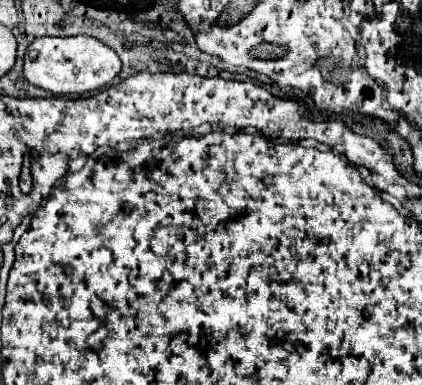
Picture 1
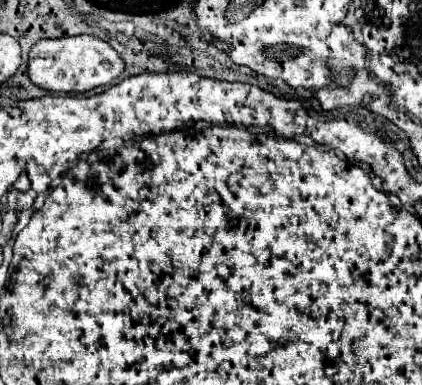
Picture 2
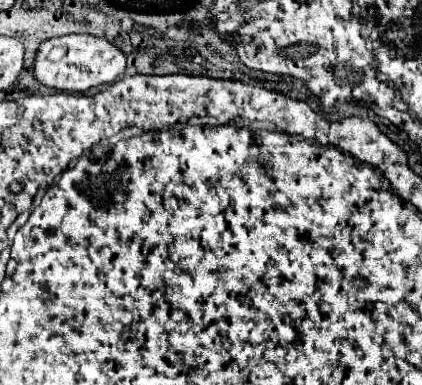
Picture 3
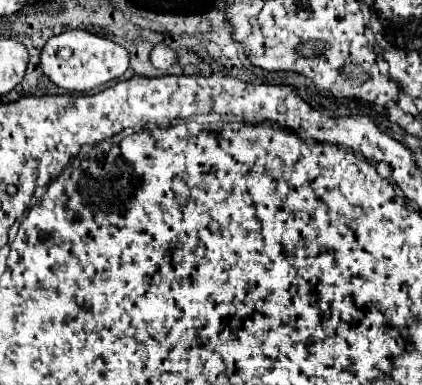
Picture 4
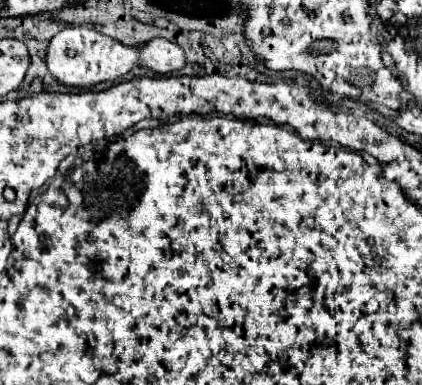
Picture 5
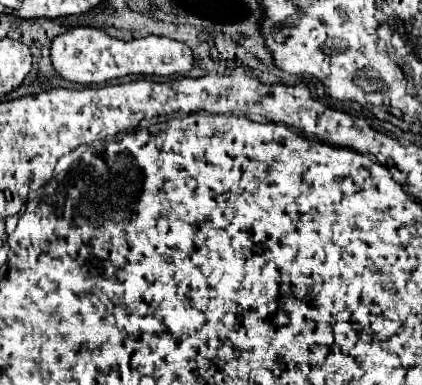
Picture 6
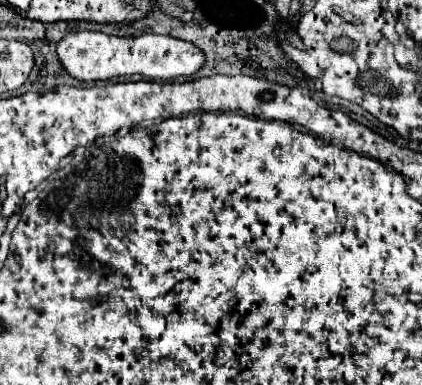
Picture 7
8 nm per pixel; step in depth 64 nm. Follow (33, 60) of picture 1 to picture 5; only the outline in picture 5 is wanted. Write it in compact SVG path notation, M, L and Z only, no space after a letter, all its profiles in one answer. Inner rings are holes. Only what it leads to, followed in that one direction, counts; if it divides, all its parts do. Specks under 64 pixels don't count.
M88 26L78 28L64 28L58 32L46 50L46 64L48 70L54 74L56 80L68 86L94 86L100 82L112 82L134 68L148 68L156 74L172 74L186 66L184 50L166 38L152 38L142 46L124 46L122 42L104 36Z

